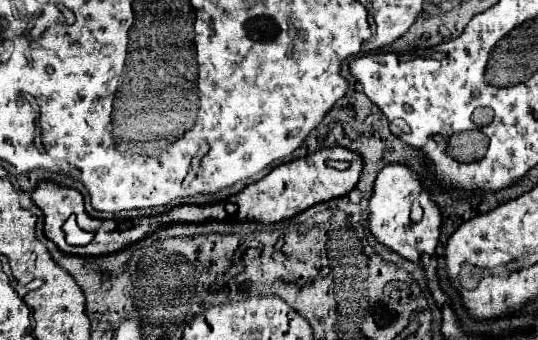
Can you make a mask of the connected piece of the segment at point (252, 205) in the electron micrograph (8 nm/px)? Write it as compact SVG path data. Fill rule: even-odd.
M338 146L334 150L318 150L318 154L310 154L310 158L300 158L276 166L268 176L264 176L254 184L248 184L240 194L232 196L230 202L238 208L240 222L256 220L262 224L276 224L280 220L288 220L296 216L298 212L304 212L306 208L318 202L328 202L332 198L346 196L358 184L360 172L362 172L362 160L352 150L342 150ZM326 160L342 160L348 162L350 168L336 170L324 166Z

